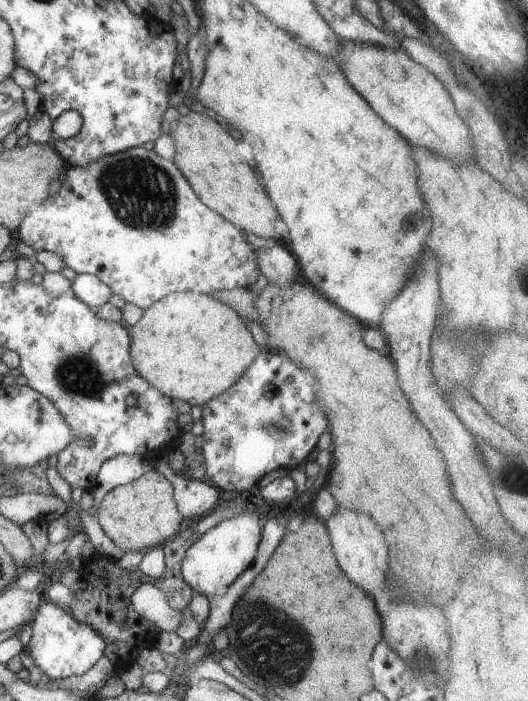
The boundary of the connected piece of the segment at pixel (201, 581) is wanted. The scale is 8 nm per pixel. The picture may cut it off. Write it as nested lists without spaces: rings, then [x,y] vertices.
[[[256,511],[224,519],[209,529],[185,552],[181,562],[184,582],[198,594],[208,597],[217,588],[230,586],[256,558],[261,540],[262,517]]]

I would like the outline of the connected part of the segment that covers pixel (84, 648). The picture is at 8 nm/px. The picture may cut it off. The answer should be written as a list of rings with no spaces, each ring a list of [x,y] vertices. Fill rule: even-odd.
[[[43,602],[29,625],[32,625],[32,636],[28,642],[27,653],[34,660],[34,664],[42,670],[44,681],[84,674],[104,656],[104,638],[92,626],[74,620],[67,608],[56,603]]]

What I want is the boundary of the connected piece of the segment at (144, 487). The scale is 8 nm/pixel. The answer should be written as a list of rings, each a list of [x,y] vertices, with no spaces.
[[[156,470],[145,472],[138,480],[110,490],[99,503],[100,528],[125,552],[141,552],[161,546],[186,524],[174,500],[172,483]]]

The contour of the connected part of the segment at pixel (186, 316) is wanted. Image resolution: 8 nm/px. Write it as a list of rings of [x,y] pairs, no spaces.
[[[174,292],[164,296],[144,309],[142,318],[127,331],[136,372],[169,400],[182,400],[200,408],[235,384],[260,354],[260,346],[240,316],[202,293]]]

